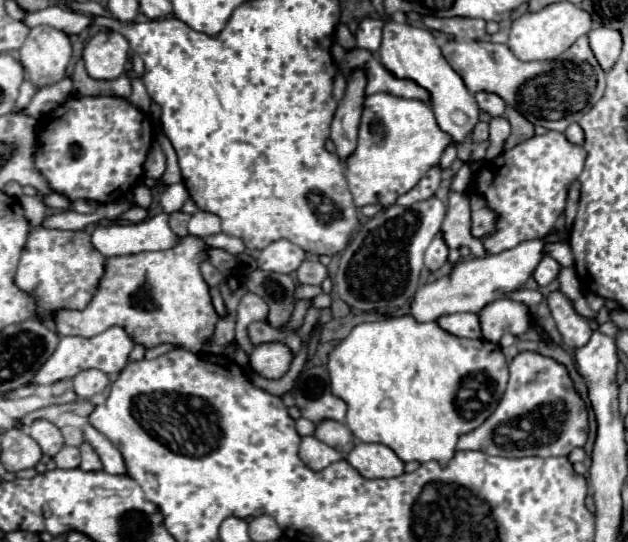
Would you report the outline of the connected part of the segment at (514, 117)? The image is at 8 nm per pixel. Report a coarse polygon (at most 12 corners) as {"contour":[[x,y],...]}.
{"contour":[[507,106],[505,118],[511,122],[511,136],[505,150],[531,138],[533,124]]}

